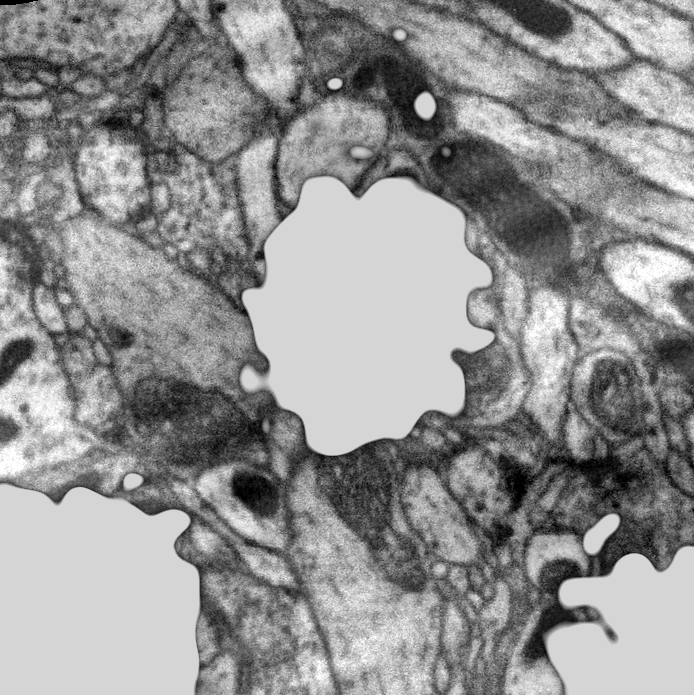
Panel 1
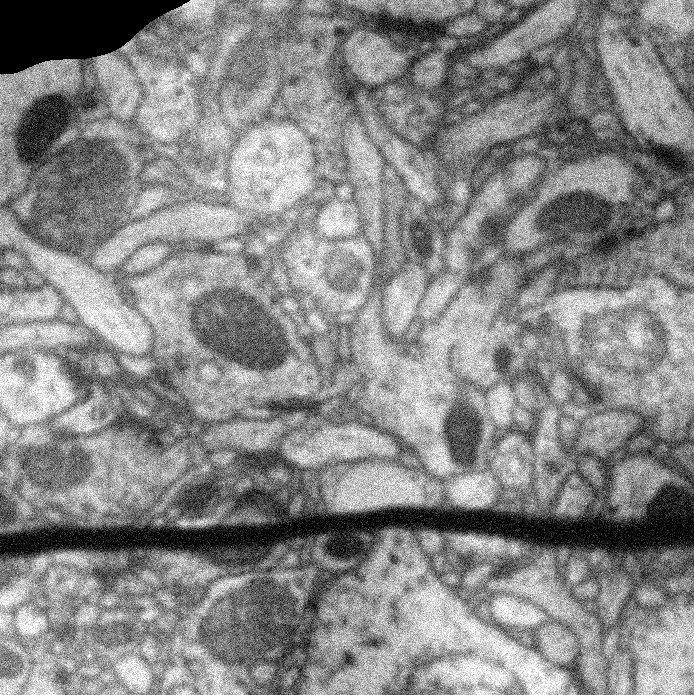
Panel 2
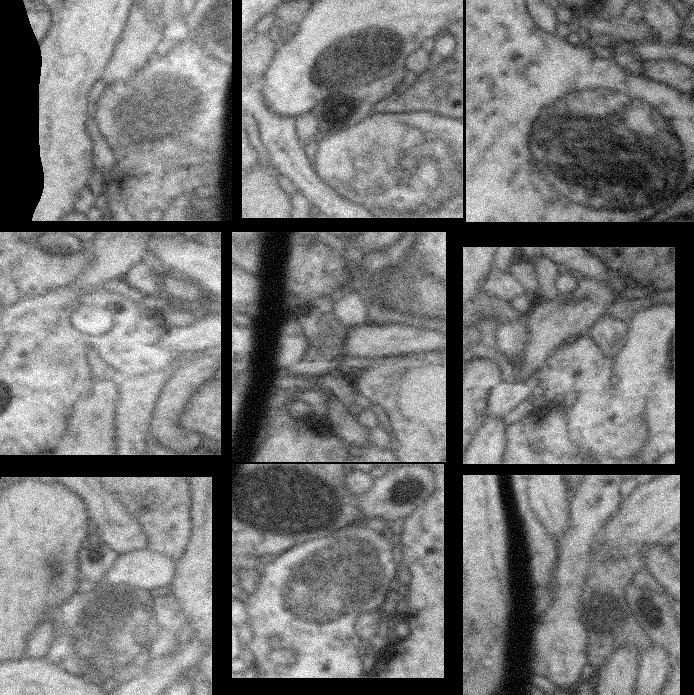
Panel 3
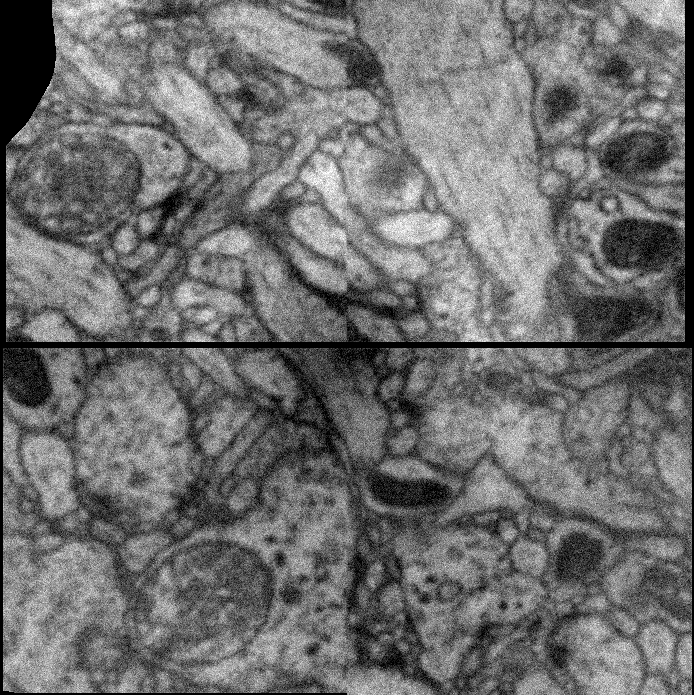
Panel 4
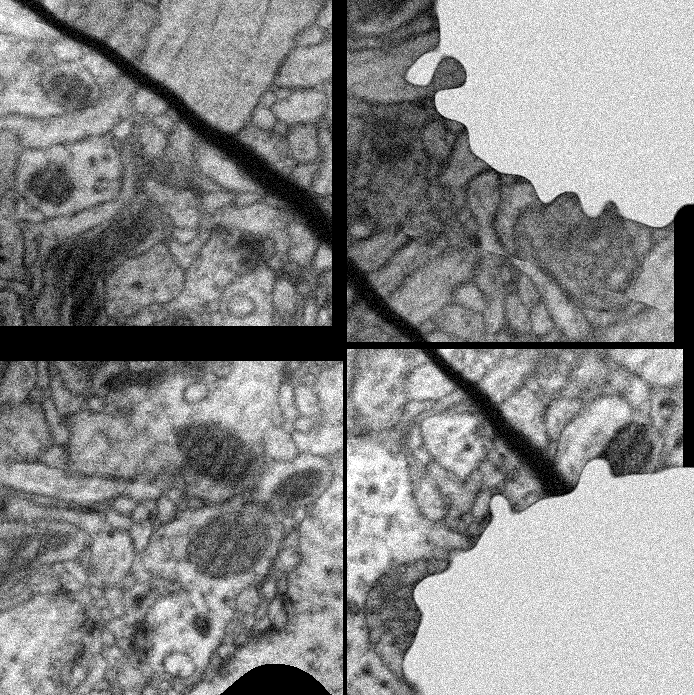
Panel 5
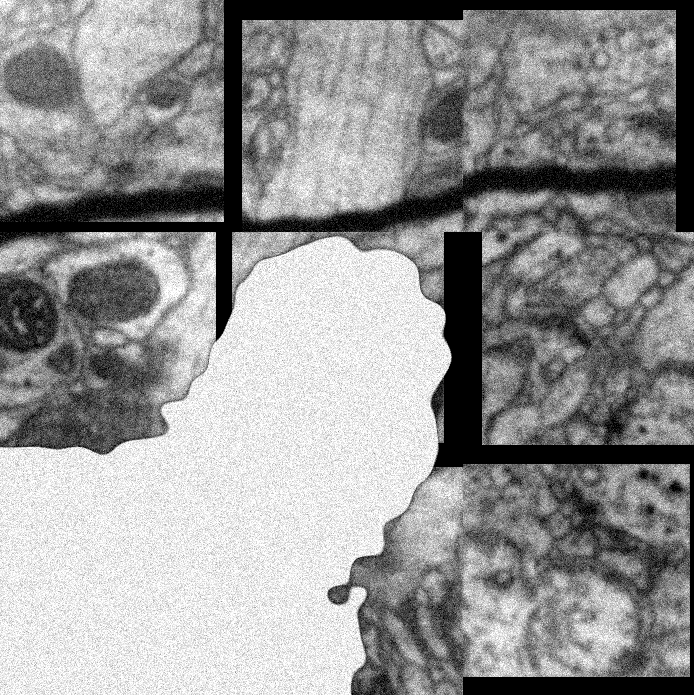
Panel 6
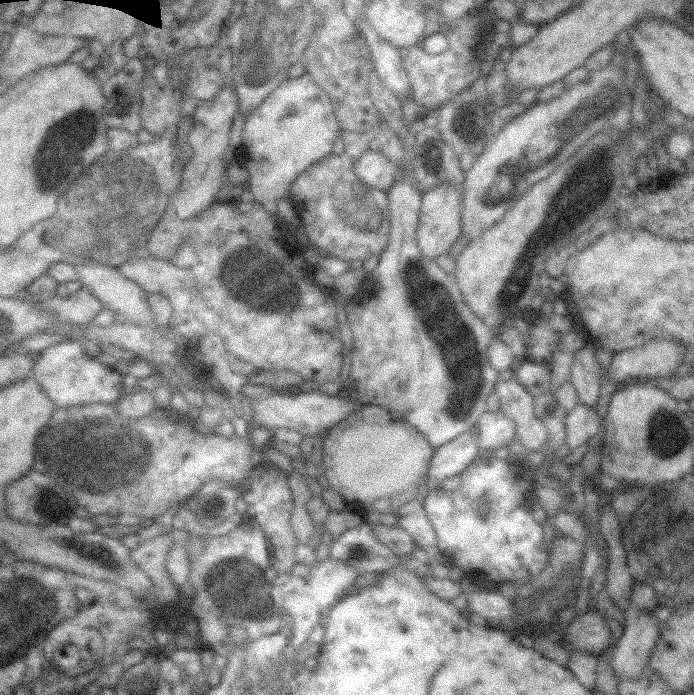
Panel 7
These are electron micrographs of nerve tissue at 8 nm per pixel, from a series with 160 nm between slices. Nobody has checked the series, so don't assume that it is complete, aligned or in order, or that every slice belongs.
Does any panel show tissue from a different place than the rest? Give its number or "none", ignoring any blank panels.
1

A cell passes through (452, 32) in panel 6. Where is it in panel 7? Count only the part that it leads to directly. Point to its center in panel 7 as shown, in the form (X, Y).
(400, 21)

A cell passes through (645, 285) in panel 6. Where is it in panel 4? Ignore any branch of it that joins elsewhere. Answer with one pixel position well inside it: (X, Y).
(190, 292)

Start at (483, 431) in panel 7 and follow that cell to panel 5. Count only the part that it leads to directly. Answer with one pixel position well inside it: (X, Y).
(433, 381)

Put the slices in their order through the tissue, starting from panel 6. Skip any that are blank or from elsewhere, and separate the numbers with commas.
6, 4, 5, 3, 2, 7

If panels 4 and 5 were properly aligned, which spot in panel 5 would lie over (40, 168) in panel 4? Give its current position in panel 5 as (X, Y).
(615, 237)

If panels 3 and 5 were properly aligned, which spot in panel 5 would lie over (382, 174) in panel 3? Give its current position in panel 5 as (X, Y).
(556, 242)

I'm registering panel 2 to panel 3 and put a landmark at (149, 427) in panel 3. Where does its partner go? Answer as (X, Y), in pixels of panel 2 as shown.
(15, 480)

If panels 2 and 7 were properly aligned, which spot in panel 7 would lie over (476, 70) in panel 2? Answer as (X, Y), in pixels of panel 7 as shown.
(496, 29)

